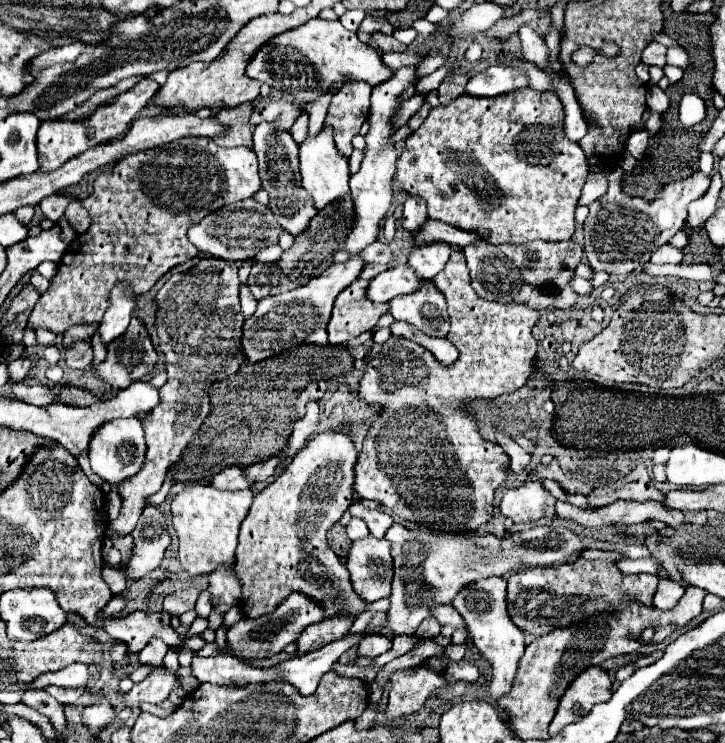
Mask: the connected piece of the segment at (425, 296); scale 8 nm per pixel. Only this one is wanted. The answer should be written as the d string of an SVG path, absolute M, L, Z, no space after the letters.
M423 280L419 292L415 294L389 300L389 306L395 320L409 322L429 336L445 338L449 334L447 302L433 280Z

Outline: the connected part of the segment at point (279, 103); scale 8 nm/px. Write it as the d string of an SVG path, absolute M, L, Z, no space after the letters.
M279 94L265 98L255 104L255 112L251 116L251 124L259 124L263 120L273 122L277 120L279 130L289 130L295 122L295 118L301 114L301 108L293 106L289 100L283 100Z

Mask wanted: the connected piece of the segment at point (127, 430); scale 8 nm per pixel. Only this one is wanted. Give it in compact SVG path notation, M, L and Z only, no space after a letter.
M127 418L127 420L111 420L111 424L105 424L97 428L93 434L93 440L89 444L89 458L91 468L97 476L109 482L121 482L135 472L139 472L143 460L145 460L145 430L143 422L139 418Z

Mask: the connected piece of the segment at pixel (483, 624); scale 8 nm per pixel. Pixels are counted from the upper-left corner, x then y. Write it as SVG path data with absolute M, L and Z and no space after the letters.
M487 578L487 580L477 580L465 586L457 598L453 600L453 606L457 612L463 616L471 640L477 644L479 652L491 662L493 666L493 678L491 678L491 696L497 700L501 694L507 692L507 688L513 682L513 662L517 662L523 656L525 650L525 634L521 628L509 620L507 612L507 582L503 578Z

